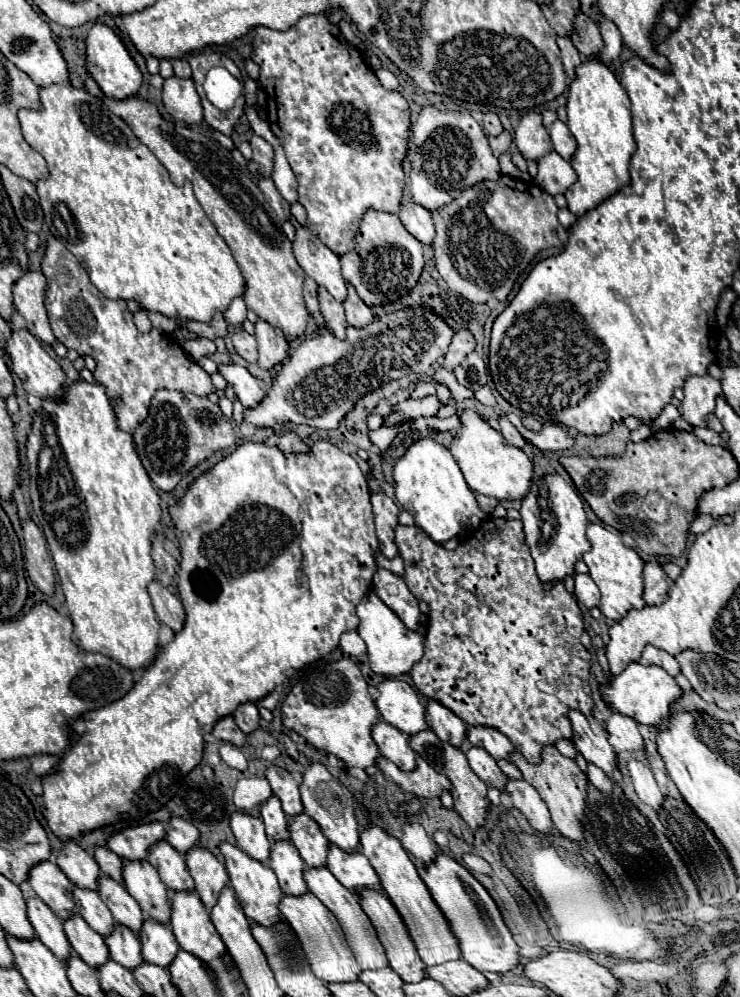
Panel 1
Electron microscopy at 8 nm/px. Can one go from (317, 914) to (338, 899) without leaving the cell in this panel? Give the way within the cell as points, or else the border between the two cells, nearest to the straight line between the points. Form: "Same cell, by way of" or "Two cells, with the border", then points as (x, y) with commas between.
Two cells, with the border (309, 892), (316, 895), (332, 912), (332, 915), (336, 917), (342, 931), (345, 933), (346, 941), (352, 953), (354, 953), (358, 965), (363, 970)

